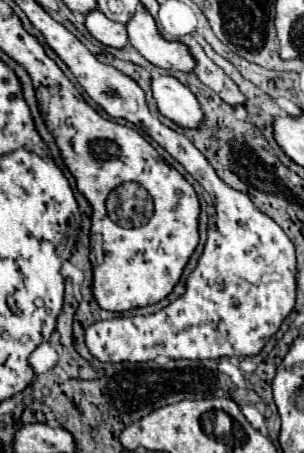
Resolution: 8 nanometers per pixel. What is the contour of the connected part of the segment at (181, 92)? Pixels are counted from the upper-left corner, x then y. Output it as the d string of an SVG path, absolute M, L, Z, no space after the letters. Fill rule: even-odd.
M154 77L152 93L158 111L176 125L184 129L200 129L204 125L206 117L198 105L198 99L176 77Z

